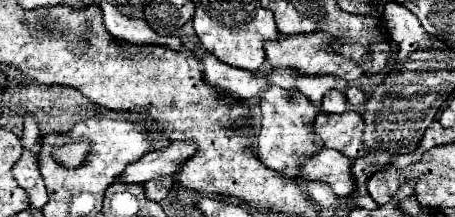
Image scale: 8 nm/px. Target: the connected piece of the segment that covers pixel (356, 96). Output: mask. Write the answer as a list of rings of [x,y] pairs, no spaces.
[[[348,86],[346,98],[348,98],[348,102],[350,102],[352,106],[362,106],[362,104],[368,100],[368,96],[366,96],[360,88],[356,88],[356,86]]]

